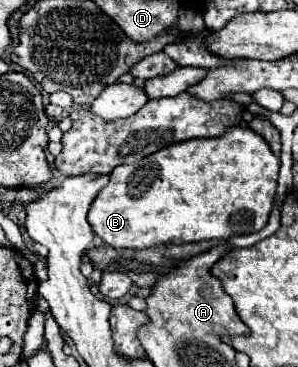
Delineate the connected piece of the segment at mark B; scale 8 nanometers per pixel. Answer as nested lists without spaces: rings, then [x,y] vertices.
[[[231,128],[231,132],[227,136],[223,136],[223,140],[187,140],[183,144],[173,144],[171,148],[163,148],[135,164],[121,164],[119,168],[115,168],[109,176],[109,184],[103,188],[103,192],[99,192],[99,196],[93,200],[91,208],[89,208],[89,224],[95,232],[95,236],[99,236],[105,244],[109,244],[111,248],[135,248],[135,250],[143,250],[143,248],[151,248],[151,246],[159,246],[159,244],[185,244],[185,242],[201,242],[201,240],[227,240],[231,236],[241,236],[241,234],[253,234],[259,232],[265,224],[267,218],[271,214],[273,208],[273,196],[275,196],[275,186],[277,186],[277,174],[279,174],[279,158],[271,152],[269,144],[255,132],[251,132],[249,128]]]

